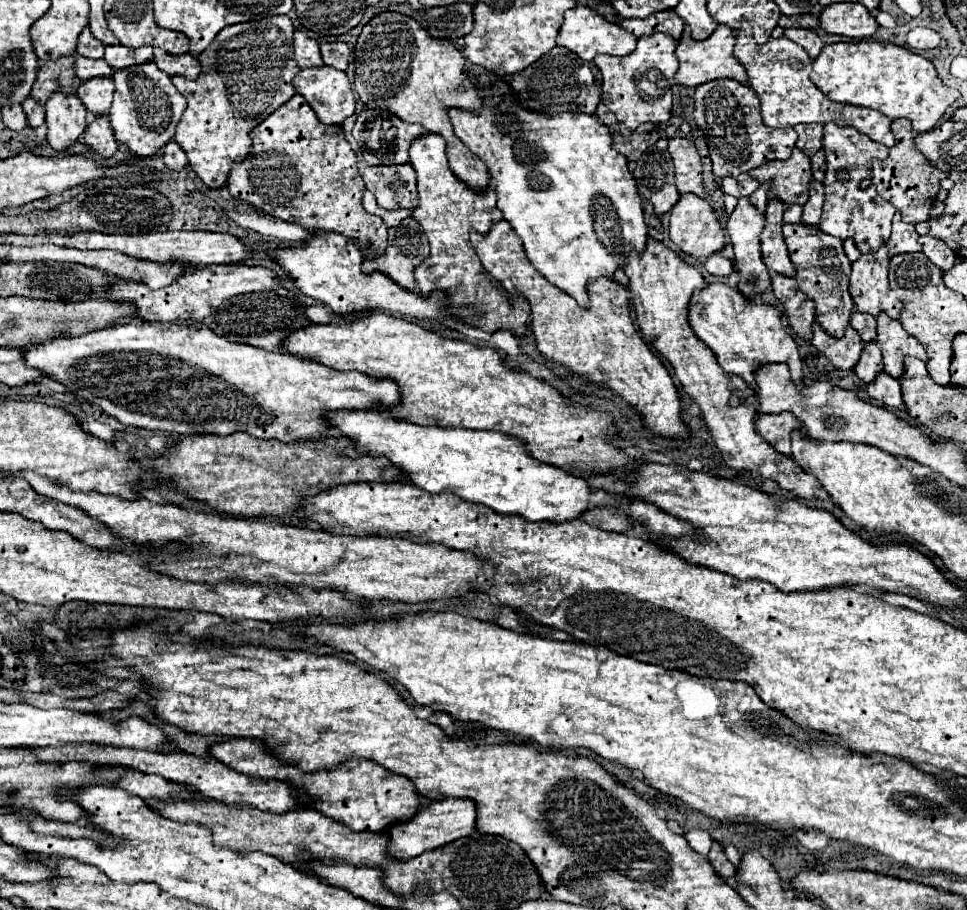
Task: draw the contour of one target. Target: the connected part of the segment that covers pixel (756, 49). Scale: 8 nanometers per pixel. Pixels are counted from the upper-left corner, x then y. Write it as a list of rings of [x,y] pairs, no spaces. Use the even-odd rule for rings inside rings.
[[[787,37],[769,39],[765,45],[757,43],[737,43],[735,45],[737,59],[745,65],[749,85],[755,89],[761,101],[761,115],[767,127],[787,127],[797,123],[837,123],[837,125],[851,125],[861,133],[869,135],[873,141],[889,143],[891,137],[891,119],[887,119],[879,111],[871,111],[867,107],[847,105],[829,101],[809,79],[811,71],[811,57],[803,47],[793,43]]]

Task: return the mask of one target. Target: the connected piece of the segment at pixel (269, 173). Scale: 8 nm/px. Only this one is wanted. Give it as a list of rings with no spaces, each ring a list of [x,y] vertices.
[[[293,95],[285,105],[281,105],[265,121],[261,121],[255,127],[255,131],[249,133],[249,137],[251,137],[251,151],[247,159],[237,161],[231,167],[227,179],[229,193],[235,199],[251,203],[277,219],[299,223],[305,229],[331,231],[355,239],[363,247],[363,251],[367,249],[367,245],[375,245],[377,255],[385,251],[387,225],[383,223],[381,217],[367,213],[361,205],[365,185],[357,171],[357,155],[353,153],[351,145],[345,139],[345,131],[339,125],[323,125],[317,119],[315,111],[309,107],[309,103],[301,95]]]

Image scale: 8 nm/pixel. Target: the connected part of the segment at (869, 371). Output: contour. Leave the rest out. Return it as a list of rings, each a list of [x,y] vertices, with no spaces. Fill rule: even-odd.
[[[875,341],[871,343],[865,343],[863,345],[863,353],[861,353],[861,359],[859,363],[855,365],[853,369],[857,373],[857,377],[865,383],[869,383],[871,379],[875,379],[875,375],[879,371],[883,371],[883,357],[881,357],[881,351],[877,347]]]

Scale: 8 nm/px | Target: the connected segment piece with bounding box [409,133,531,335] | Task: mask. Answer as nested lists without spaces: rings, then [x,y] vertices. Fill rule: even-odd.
[[[435,133],[419,135],[417,139],[413,139],[413,143],[409,147],[409,161],[417,171],[417,193],[419,193],[419,199],[417,199],[419,203],[411,215],[425,231],[429,245],[431,245],[431,255],[419,267],[415,267],[417,289],[423,295],[427,295],[429,291],[435,291],[435,289],[445,291],[449,295],[449,307],[453,309],[453,315],[457,315],[459,319],[465,319],[469,325],[475,325],[483,331],[509,329],[509,331],[513,331],[513,335],[523,335],[525,325],[529,323],[529,313],[531,313],[529,303],[523,297],[519,299],[519,297],[513,297],[507,291],[503,291],[503,287],[483,269],[477,253],[473,251],[473,247],[469,243],[469,229],[487,233],[487,229],[491,227],[491,211],[497,201],[493,187],[487,187],[485,191],[475,191],[469,185],[465,185],[461,179],[457,179],[447,165],[445,139],[441,139]]]

